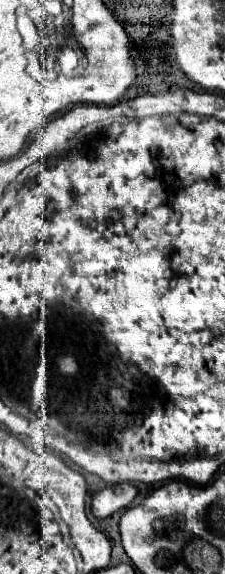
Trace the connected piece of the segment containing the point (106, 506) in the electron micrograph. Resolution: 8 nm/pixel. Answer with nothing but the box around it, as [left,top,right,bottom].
[91,483,137,519]

